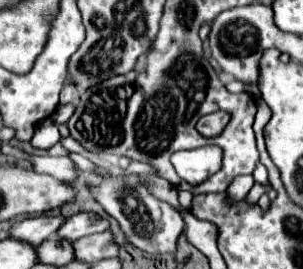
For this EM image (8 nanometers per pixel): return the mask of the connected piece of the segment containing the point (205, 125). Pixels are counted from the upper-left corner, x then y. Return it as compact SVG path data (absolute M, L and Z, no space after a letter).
M216 111L201 117L196 124L198 132L205 137L214 137L220 134L230 121L226 111Z

